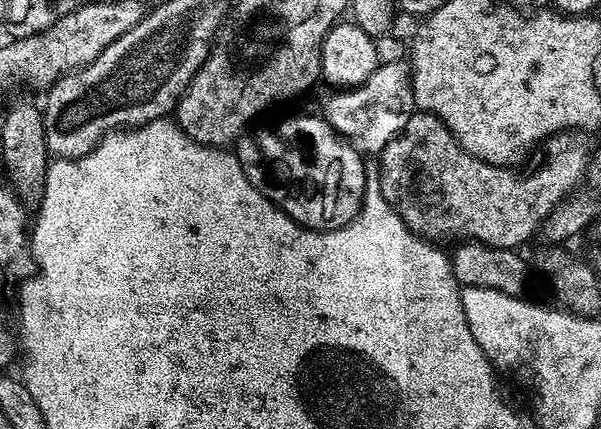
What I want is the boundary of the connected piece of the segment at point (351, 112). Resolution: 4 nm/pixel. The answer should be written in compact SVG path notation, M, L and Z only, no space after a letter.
M406 61L400 63L388 63L387 65L379 65L378 70L372 75L368 75L368 79L363 85L343 88L341 91L334 91L330 98L326 101L325 120L330 122L335 133L342 138L343 141L350 142L350 146L360 154L374 155L381 154L384 148L392 138L401 133L402 128L408 123L408 119L416 111L414 103L414 88L410 85L410 67Z

